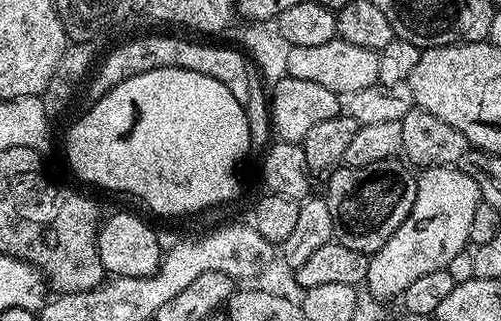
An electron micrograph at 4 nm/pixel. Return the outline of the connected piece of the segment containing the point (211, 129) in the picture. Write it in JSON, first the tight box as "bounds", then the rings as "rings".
{"bounds":[66,69,252,215],"rings":[[[152,69],[152,73],[140,73],[136,77],[128,77],[116,85],[100,101],[89,104],[85,108],[87,111],[75,121],[70,127],[70,132],[66,135],[66,159],[70,162],[70,167],[86,183],[91,183],[94,187],[103,187],[106,191],[123,191],[126,195],[135,195],[138,199],[143,199],[152,210],[158,215],[194,215],[197,211],[206,211],[209,207],[218,207],[221,203],[226,203],[229,199],[234,199],[238,195],[238,175],[234,170],[238,167],[238,162],[246,155],[246,150],[251,150],[250,128],[252,119],[246,116],[247,108],[220,81],[212,77],[204,77],[204,73],[192,73],[188,69]]]}

